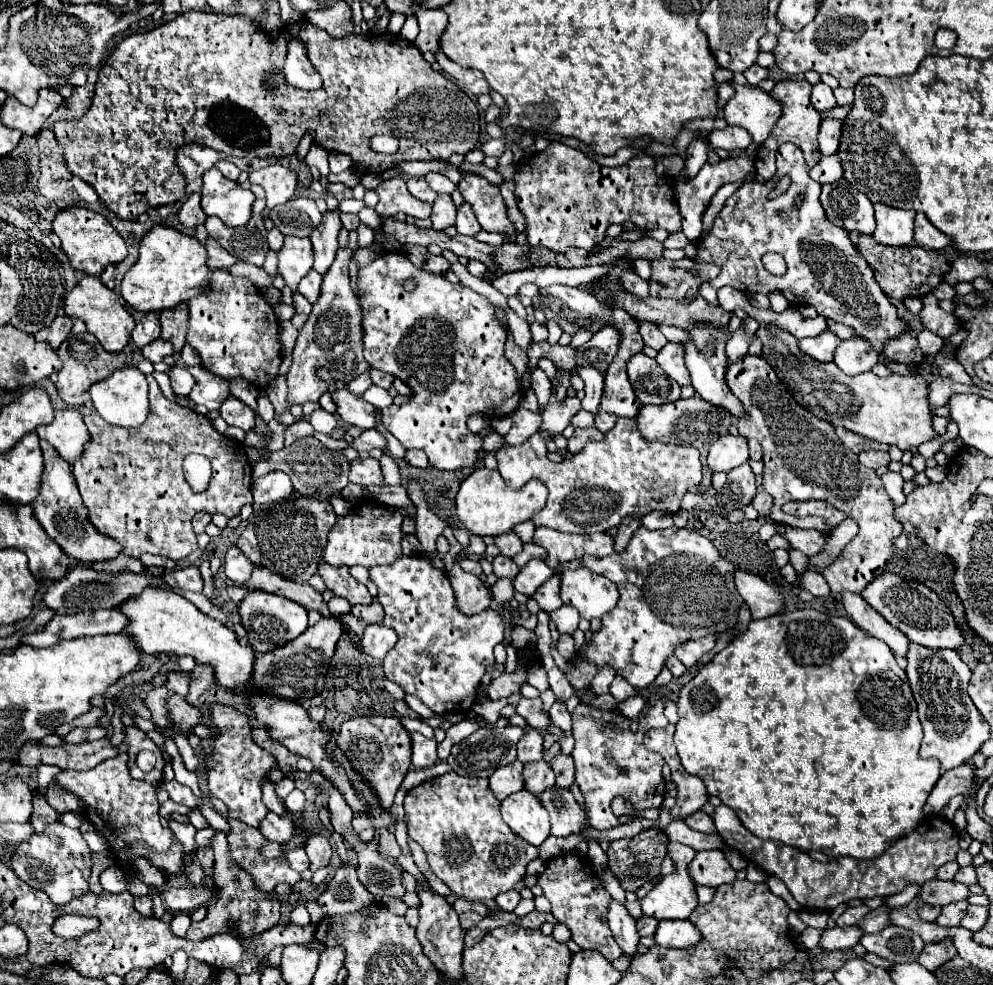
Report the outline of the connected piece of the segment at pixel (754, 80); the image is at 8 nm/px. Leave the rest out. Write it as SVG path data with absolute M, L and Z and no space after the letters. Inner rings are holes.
M755 63L755 67L749 67L743 75L747 77L747 81L749 81L751 85L759 85L763 79L769 77L769 69L765 69L765 67L761 67L761 65Z

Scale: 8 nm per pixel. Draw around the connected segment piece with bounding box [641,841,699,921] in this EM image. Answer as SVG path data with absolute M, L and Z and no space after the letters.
M669 843L667 855L673 859L675 871L665 875L657 887L653 887L643 899L643 913L655 919L687 919L699 905L695 881L689 875L689 863L695 851L681 843Z

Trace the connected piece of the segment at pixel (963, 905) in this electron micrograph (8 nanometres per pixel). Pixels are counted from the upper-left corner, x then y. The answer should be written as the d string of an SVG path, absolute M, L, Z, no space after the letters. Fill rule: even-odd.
M959 901L959 903L951 903L951 905L945 905L941 915L935 919L941 927L955 927L955 925L961 925L961 919L965 917L967 913L967 901Z

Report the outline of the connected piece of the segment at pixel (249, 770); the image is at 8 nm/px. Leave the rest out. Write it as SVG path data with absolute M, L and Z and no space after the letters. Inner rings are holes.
M213 703L211 719L213 719L213 727L217 729L219 737L215 739L215 753L203 757L203 763L209 773L209 791L211 795L227 803L229 817L240 820L251 827L259 827L263 820L263 811L259 807L263 805L259 783L267 775L267 771L275 765L275 757L263 751L251 739L251 725L249 725L247 715L235 711L229 705Z

